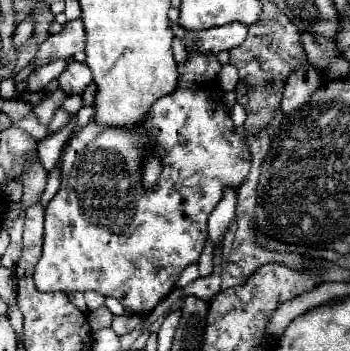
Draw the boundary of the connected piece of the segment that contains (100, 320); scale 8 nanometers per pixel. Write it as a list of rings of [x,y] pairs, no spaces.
[[[100,306],[98,310],[88,314],[88,324],[92,330],[102,330],[112,324],[112,318],[114,318],[114,314],[106,306]]]

